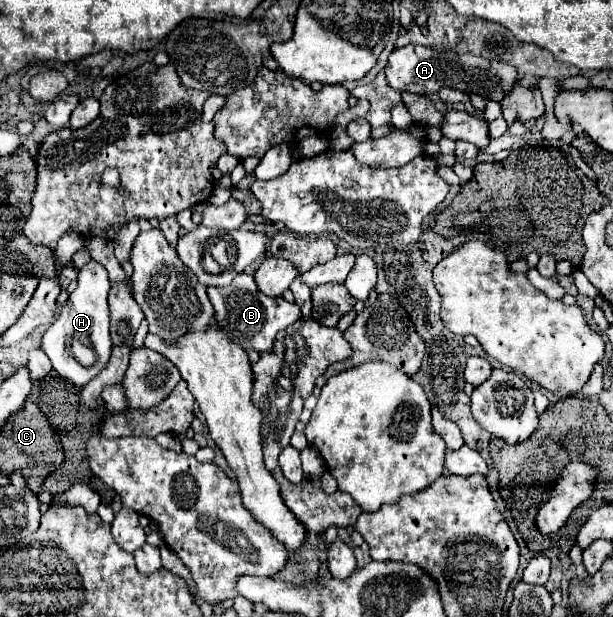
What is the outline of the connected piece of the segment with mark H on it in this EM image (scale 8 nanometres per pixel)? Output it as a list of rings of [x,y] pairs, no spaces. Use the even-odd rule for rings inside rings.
[[[87,262],[79,270],[79,284],[71,292],[69,300],[63,304],[59,318],[47,328],[47,332],[41,338],[41,348],[47,354],[47,358],[53,364],[53,370],[69,380],[73,386],[85,386],[89,380],[93,380],[109,362],[111,356],[111,338],[109,338],[109,304],[107,296],[111,290],[111,282],[107,278],[107,270],[99,262]],[[75,344],[85,346],[93,352],[93,364],[85,366],[75,356]]]

